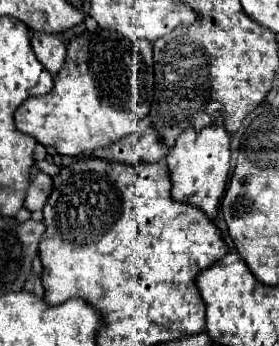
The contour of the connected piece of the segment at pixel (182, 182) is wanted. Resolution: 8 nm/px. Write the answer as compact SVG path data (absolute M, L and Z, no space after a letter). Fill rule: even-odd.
M209 126L209 128L203 128L201 132L185 130L177 138L177 144L173 146L173 150L167 154L167 166L169 166L171 182L173 182L171 196L177 202L197 206L209 218L215 218L217 206L219 206L219 200L225 194L227 176L229 176L229 170L231 170L229 158L231 158L229 134L225 132L225 128Z

